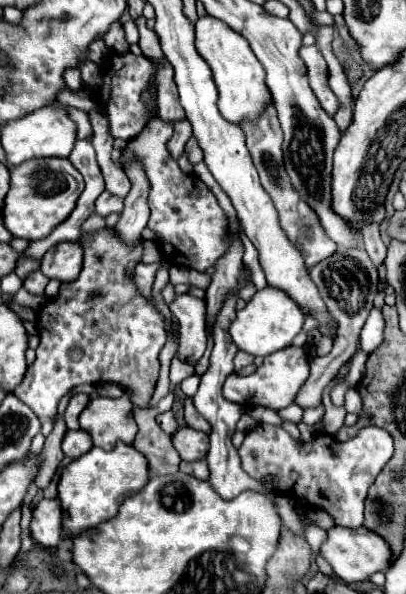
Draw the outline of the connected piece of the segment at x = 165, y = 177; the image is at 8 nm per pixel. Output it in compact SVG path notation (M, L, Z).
M159 117L151 119L147 127L135 139L131 139L127 147L121 151L117 165L121 169L125 169L129 161L139 161L143 165L143 171L151 185L147 197L151 217L147 227L157 235L157 243L161 243L163 255L169 257L171 263L175 263L175 253L177 253L181 255L179 259L183 259L187 267L205 273L229 249L227 243L229 217L225 215L215 195L199 177L195 177L193 173L183 173L179 169L177 161L171 157L167 149L171 135L173 135L173 123L167 123Z

